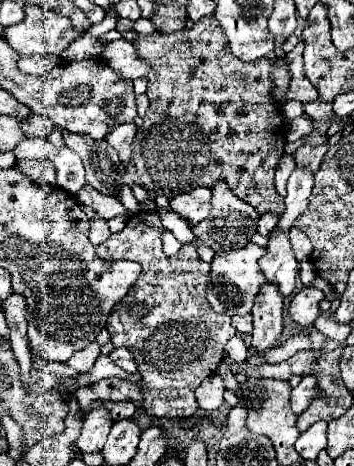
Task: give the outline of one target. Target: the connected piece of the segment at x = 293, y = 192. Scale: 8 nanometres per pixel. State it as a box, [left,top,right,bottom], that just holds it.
[278,163,314,231]

